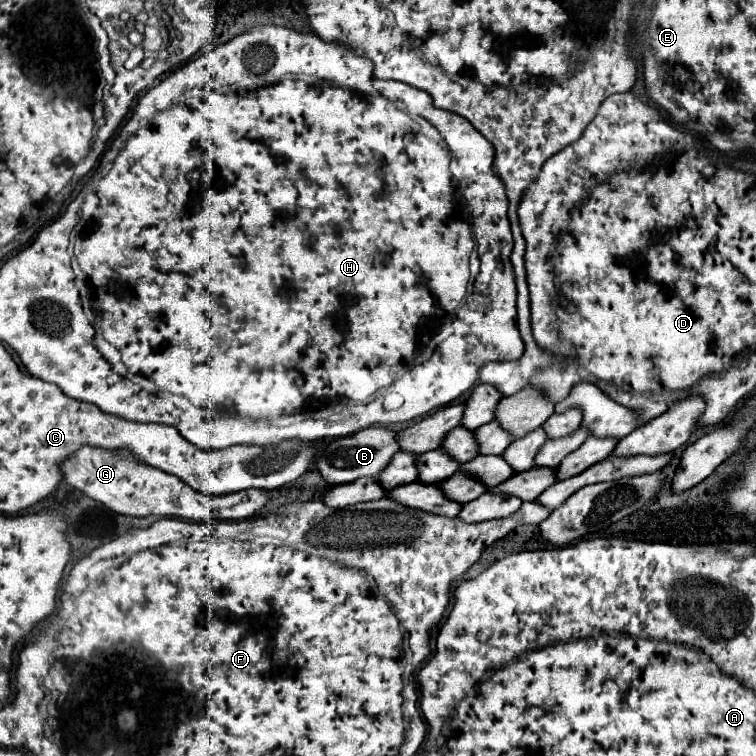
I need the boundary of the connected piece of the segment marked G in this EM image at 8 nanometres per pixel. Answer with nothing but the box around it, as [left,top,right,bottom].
[62,447,268,521]

